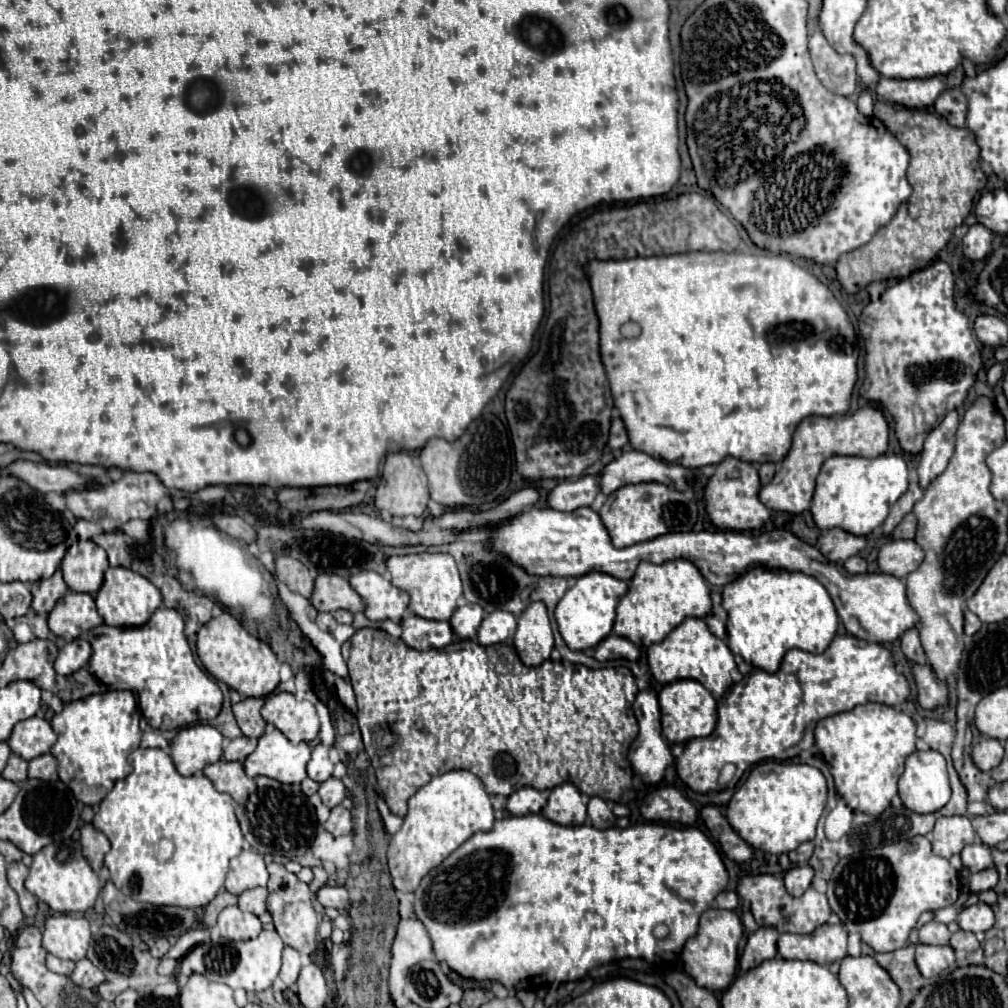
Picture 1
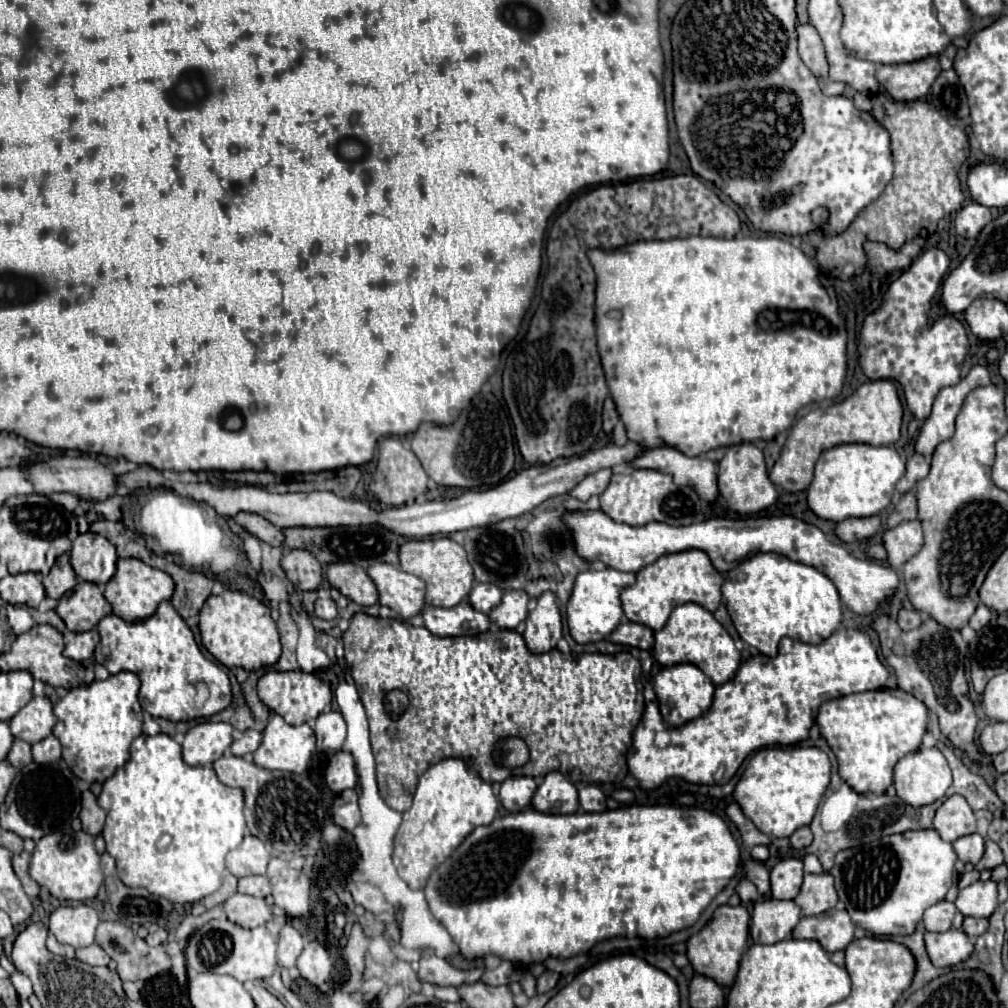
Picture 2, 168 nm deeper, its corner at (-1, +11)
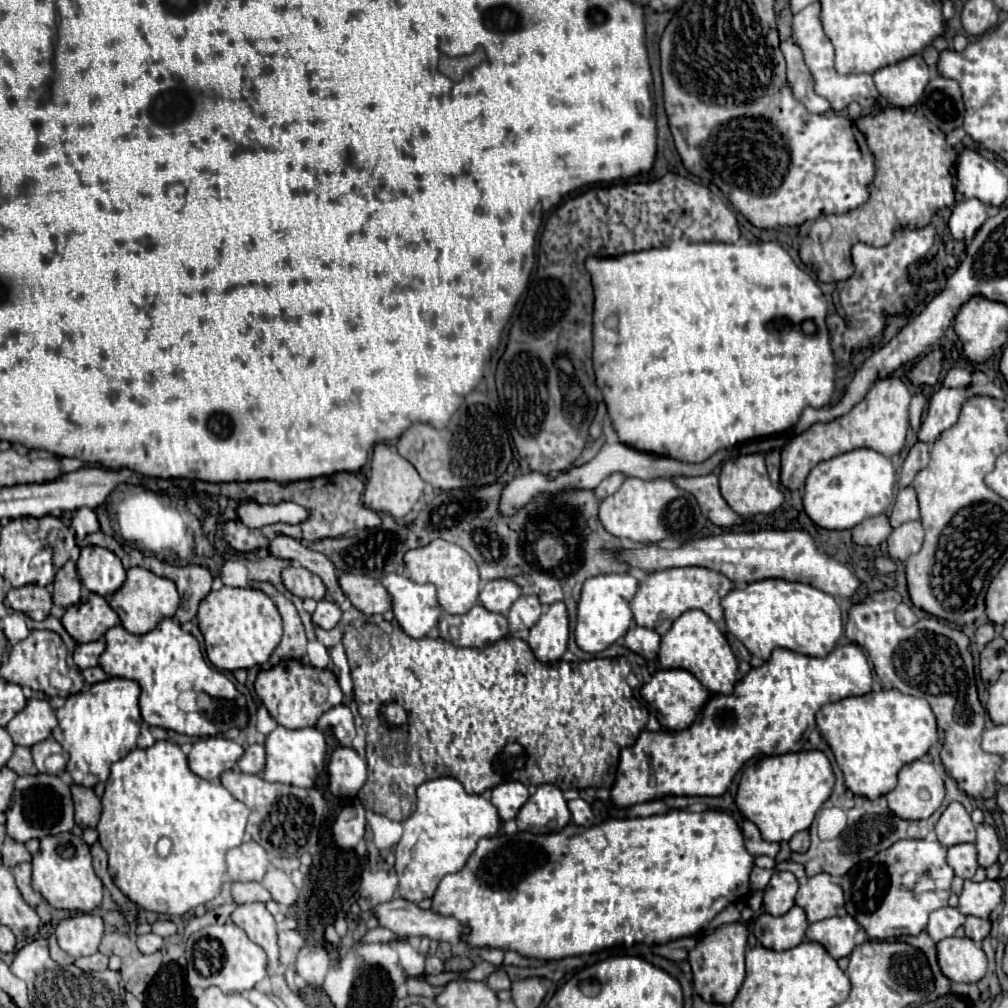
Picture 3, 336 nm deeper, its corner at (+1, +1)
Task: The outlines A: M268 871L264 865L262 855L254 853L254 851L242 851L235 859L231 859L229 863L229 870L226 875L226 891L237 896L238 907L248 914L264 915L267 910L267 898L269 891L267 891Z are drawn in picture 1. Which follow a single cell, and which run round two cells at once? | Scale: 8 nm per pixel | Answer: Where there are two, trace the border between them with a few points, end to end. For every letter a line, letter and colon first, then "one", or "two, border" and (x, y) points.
A: two, border (266, 888), (264, 886), (253, 886), (237, 896)

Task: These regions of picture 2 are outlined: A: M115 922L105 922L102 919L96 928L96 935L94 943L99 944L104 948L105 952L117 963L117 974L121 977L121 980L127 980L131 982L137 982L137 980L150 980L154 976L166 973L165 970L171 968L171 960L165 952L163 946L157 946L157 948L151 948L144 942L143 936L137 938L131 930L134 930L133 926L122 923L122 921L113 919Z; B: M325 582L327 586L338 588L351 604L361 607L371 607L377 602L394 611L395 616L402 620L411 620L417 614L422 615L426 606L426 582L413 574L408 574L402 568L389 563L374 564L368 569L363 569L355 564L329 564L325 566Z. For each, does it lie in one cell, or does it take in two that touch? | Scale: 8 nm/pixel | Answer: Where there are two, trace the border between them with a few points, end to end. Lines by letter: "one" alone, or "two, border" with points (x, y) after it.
A: one
B: two, border (367, 569), (368, 576), (376, 586), (379, 602)

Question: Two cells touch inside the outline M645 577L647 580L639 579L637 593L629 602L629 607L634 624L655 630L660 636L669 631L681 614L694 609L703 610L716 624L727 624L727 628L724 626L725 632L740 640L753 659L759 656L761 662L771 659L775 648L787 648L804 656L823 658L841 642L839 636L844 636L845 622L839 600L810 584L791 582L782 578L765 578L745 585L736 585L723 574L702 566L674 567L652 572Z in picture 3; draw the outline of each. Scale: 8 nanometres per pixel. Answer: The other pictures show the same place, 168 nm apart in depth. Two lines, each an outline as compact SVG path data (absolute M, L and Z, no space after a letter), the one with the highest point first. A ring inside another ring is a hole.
M688 566L655 571L645 577L647 580L639 579L637 593L629 602L634 624L663 636L681 614L694 609L703 610L716 624L723 623L721 600L735 585L723 574L702 566Z
M765 578L745 585L734 585L721 600L725 632L732 634L747 648L753 659L771 659L775 648L787 648L804 656L823 658L844 636L845 622L839 600L803 582L782 578Z

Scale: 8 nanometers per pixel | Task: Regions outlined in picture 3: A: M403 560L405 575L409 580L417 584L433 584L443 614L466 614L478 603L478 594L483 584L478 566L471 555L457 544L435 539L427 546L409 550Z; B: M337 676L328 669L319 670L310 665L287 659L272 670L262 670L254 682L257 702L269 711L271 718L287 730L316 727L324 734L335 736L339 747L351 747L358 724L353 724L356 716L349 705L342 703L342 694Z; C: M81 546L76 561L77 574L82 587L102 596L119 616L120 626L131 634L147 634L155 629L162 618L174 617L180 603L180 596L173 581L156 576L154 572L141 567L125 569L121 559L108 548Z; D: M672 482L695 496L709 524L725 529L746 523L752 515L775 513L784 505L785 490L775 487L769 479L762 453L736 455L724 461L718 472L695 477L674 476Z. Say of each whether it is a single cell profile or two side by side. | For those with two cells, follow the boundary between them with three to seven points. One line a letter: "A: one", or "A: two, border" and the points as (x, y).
A: one
B: two, border (342, 703), (334, 705), (326, 711), (316, 721), (316, 726)
C: two, border (126, 569), (122, 584), (108, 600)
D: two, border (717, 472), (720, 495), (734, 511), (747, 519)

